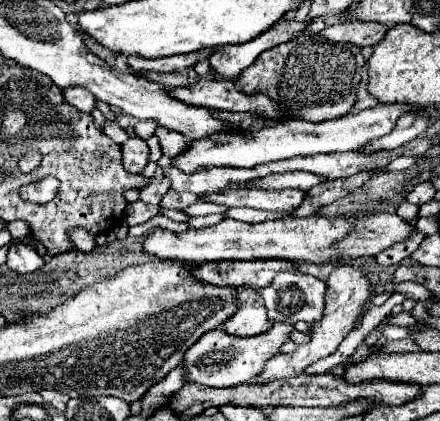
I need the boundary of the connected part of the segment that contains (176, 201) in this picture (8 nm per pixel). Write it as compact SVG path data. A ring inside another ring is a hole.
M167 193L163 199L161 199L161 207L163 209L179 209L179 211L183 211L183 209L187 209L189 205L193 205L193 203L197 203L197 201L201 201L205 195L199 195L199 193Z

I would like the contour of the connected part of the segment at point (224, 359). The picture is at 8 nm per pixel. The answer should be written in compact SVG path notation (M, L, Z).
M273 323L273 327L261 335L255 337L231 337L223 333L221 329L205 333L187 353L185 353L185 365L187 365L187 379L209 385L209 387L233 387L239 383L249 383L253 377L257 377L265 363L281 353L281 345L289 339L293 333L293 325L289 323Z

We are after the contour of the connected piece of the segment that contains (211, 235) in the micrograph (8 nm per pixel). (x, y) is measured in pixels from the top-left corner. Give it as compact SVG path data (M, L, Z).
M375 213L359 221L347 217L319 217L311 215L305 219L277 219L263 223L243 223L235 219L223 219L217 225L203 229L189 229L185 233L173 233L167 229L155 229L145 239L145 251L159 259L175 259L183 263L203 261L247 261L247 259L287 259L287 261L309 261L327 263L339 257L361 257L377 255L395 243L407 241L417 231L415 225L401 219L397 213Z

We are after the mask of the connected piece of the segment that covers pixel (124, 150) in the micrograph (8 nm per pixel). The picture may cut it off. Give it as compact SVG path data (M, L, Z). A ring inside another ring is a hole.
M129 138L121 145L122 162L127 171L141 173L149 159L149 147L140 138Z

